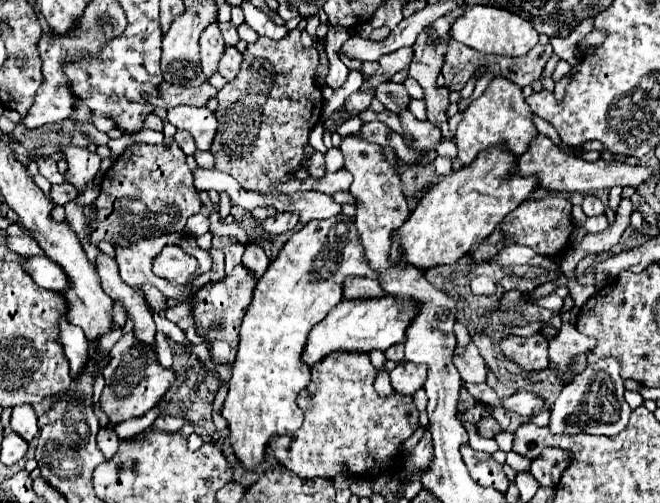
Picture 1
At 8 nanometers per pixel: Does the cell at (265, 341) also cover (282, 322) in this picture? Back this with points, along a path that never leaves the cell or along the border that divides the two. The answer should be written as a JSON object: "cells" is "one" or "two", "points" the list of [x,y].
{"cells":"one","points":[[274,332]]}

